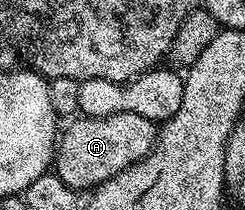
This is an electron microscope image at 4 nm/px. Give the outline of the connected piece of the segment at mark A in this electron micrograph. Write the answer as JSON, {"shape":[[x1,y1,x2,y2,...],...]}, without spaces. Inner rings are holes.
{"shape":[[113,111,103,117,80,117,68,128,63,128,58,142,54,148,54,173,70,185,70,189,84,193,89,189,95,189,107,179,113,179,118,173,138,161,142,161,149,155,156,145,158,127,153,120,145,115,139,115,133,111]]}

